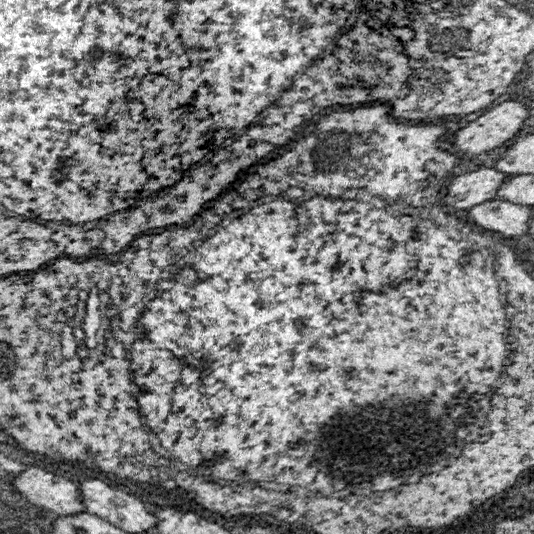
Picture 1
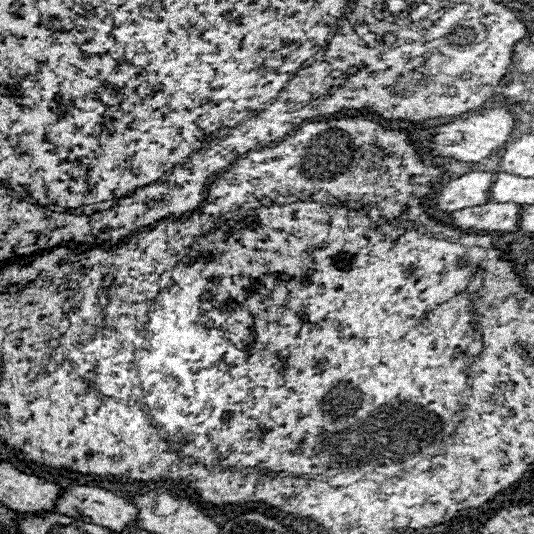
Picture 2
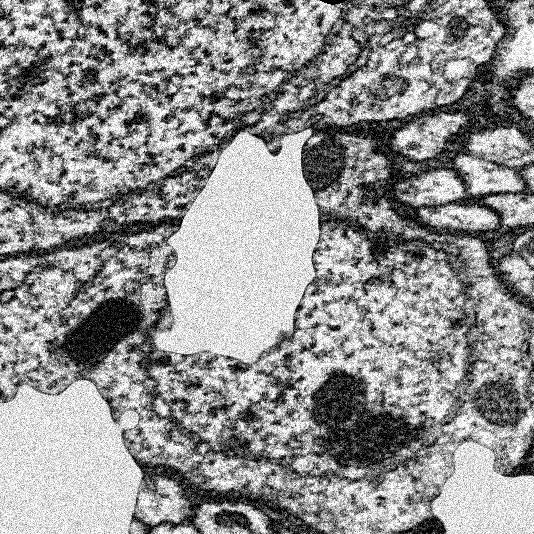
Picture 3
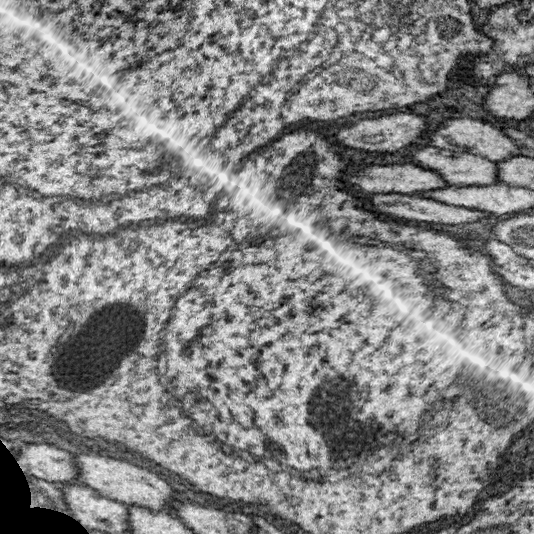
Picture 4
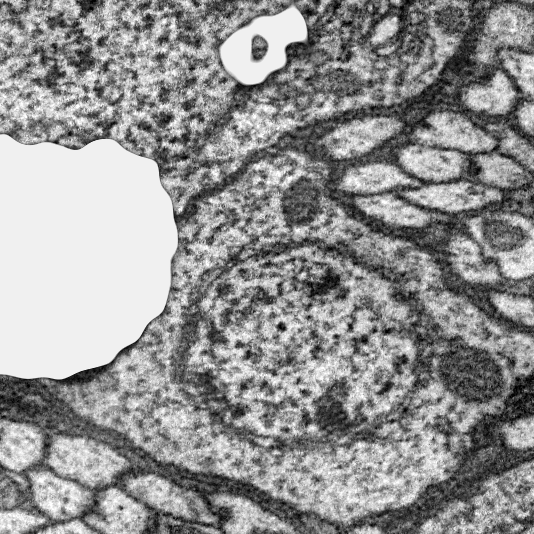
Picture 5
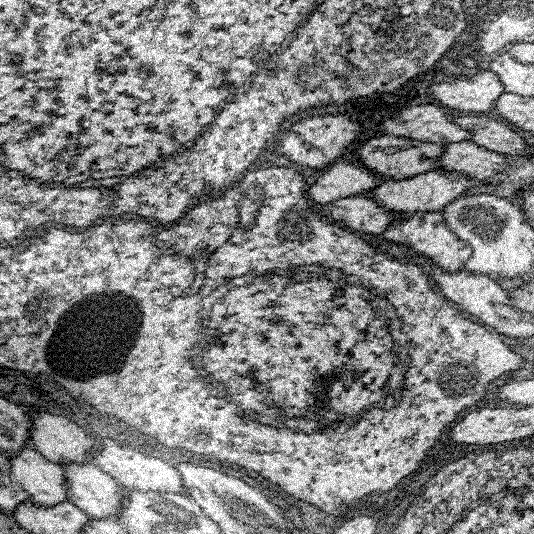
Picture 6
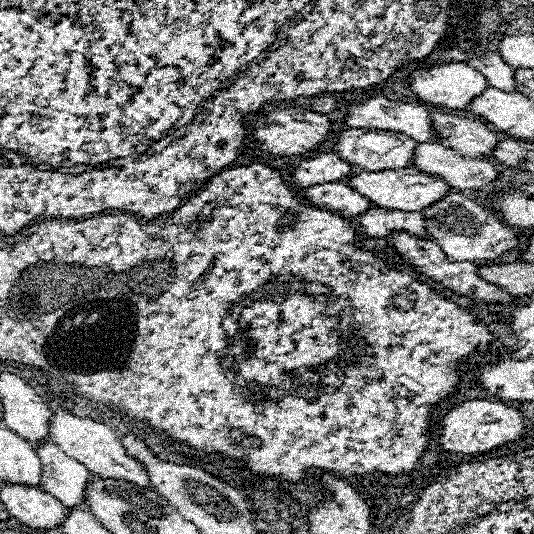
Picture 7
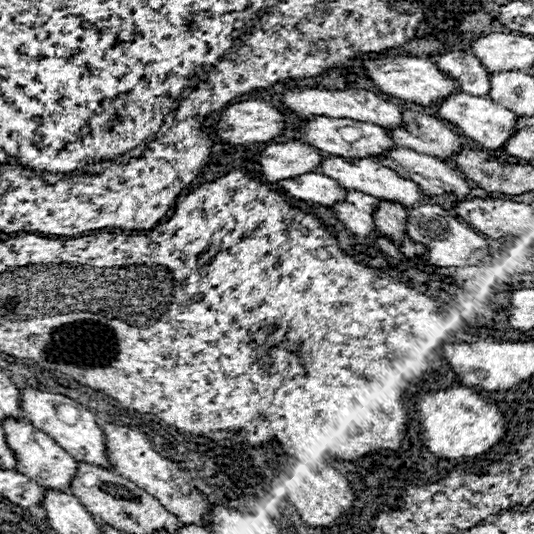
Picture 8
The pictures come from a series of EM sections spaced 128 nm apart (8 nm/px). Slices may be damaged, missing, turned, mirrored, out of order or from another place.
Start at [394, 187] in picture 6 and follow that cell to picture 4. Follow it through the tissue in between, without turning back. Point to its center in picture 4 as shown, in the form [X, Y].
[499, 199]

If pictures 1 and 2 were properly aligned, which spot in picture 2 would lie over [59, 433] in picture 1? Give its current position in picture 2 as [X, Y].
[58, 450]

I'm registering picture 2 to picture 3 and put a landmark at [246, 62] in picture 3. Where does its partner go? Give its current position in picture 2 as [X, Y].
[241, 67]

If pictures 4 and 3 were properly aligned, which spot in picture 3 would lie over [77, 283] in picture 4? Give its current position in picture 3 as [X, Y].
[72, 269]

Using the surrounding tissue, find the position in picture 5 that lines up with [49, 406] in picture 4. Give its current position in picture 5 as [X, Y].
[42, 395]

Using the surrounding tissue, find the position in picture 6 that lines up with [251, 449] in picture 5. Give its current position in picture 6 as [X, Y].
[255, 444]

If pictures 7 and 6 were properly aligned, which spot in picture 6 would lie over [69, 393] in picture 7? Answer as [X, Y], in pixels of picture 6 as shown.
[76, 393]

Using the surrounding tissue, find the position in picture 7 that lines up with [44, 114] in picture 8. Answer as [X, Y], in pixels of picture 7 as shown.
[53, 100]

